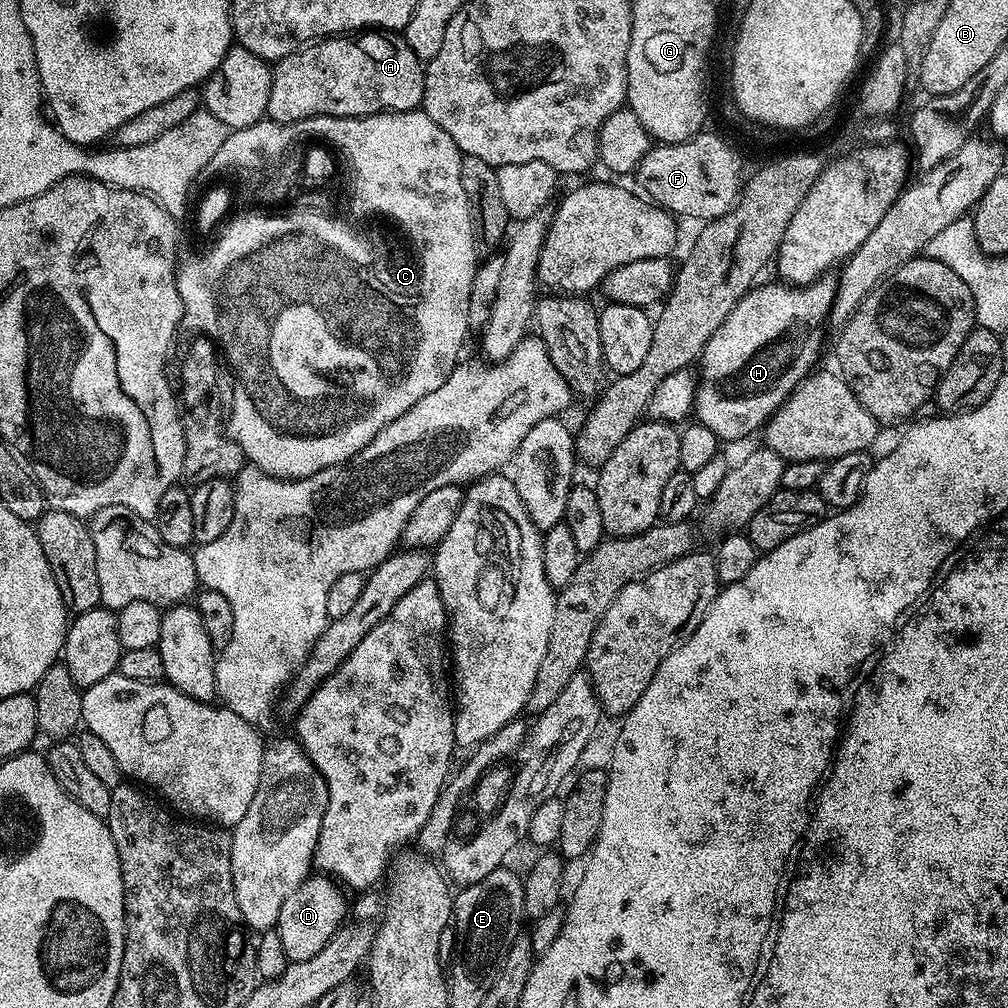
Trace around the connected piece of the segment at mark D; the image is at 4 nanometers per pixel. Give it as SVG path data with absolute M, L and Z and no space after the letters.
M312 874L301 882L290 898L286 898L286 902L282 902L274 931L278 938L282 938L282 950L286 950L289 962L306 962L306 958L314 958L314 954L318 954L318 950L330 942L350 912L349 901L344 901L343 894L337 881L324 874Z

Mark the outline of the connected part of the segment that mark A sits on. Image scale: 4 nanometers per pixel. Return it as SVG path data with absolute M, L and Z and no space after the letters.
M364 30L359 34L330 36L301 48L299 52L291 52L286 58L275 61L272 68L272 89L266 116L269 120L277 120L279 124L293 124L299 120L308 120L311 116L373 116L379 112L414 112L424 102L424 70L425 65L416 57L414 50L410 50L403 35L385 34L380 30Z

